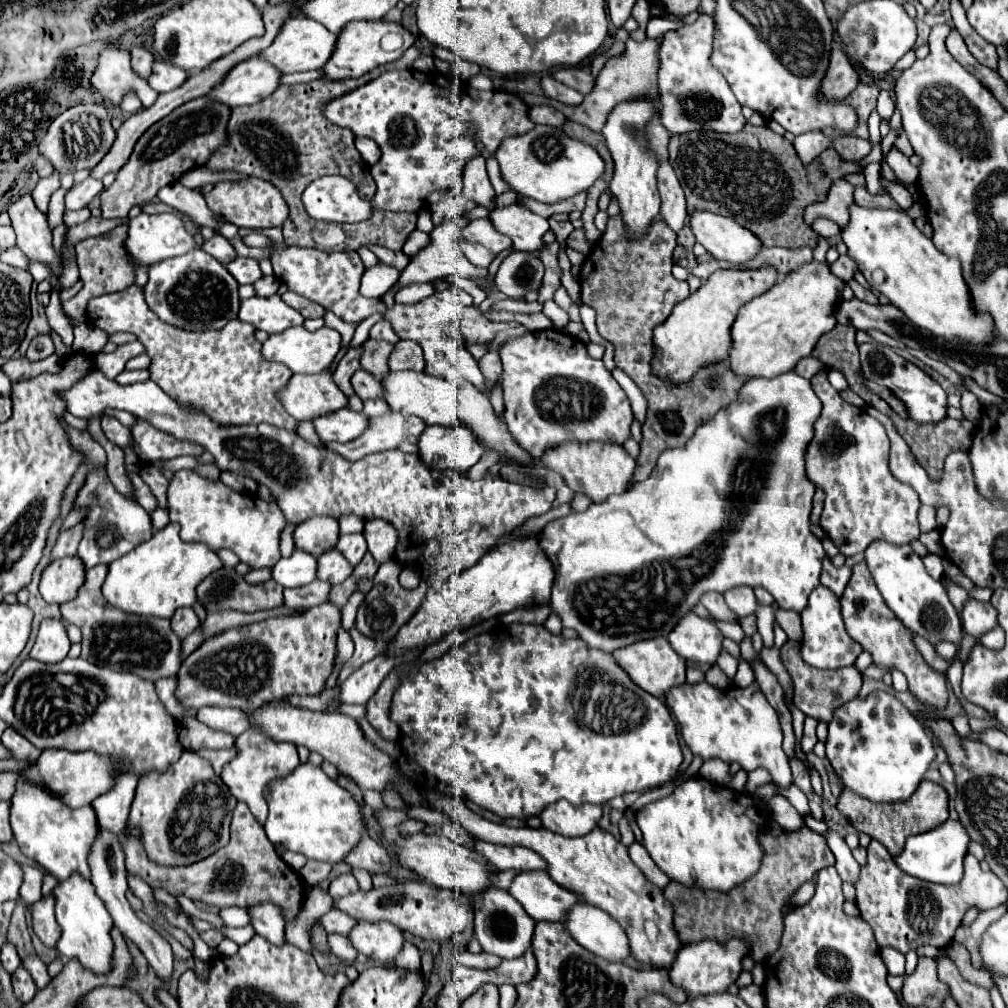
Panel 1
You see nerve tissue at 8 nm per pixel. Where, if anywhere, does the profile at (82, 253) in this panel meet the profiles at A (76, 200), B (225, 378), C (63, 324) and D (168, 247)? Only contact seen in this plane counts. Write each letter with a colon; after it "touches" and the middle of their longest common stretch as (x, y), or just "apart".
A: apart
B: touches (101, 295)
C: touches (62, 310)
D: touches (124, 250)

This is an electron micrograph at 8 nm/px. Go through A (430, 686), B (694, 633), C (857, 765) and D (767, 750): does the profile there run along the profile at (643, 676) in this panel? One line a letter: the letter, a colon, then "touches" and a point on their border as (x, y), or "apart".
A: touches (632, 680)
B: touches (675, 651)
C: apart
D: touches (673, 687)

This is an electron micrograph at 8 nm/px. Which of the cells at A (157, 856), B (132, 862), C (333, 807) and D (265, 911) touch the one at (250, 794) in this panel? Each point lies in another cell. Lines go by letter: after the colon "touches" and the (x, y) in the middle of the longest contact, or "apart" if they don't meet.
A: touches (228, 788)
B: touches (251, 812)
C: touches (269, 786)
D: apart

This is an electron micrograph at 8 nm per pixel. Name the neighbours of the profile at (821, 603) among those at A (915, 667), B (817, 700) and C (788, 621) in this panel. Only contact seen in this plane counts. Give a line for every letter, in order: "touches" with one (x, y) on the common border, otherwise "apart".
A: touches (846, 628)
B: touches (819, 667)
C: touches (801, 626)

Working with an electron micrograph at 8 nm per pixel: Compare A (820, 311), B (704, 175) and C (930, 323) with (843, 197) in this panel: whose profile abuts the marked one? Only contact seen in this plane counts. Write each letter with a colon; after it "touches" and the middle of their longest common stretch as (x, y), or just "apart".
A: apart
B: touches (817, 201)
C: touches (849, 216)

